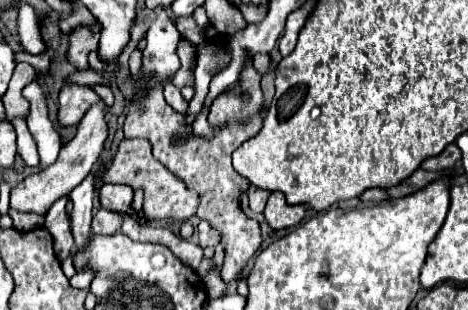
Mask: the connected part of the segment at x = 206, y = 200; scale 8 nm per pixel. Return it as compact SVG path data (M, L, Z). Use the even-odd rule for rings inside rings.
M252 58L246 60L244 68L240 70L240 78L236 82L234 88L226 90L224 94L220 94L214 104L212 104L212 110L210 110L210 124L214 124L216 128L216 134L214 134L214 142L212 140L202 140L202 138L194 138L192 136L192 128L184 124L186 116L184 114L178 114L174 112L164 96L162 96L162 84L158 80L150 82L146 88L144 88L144 98L142 96L134 96L132 100L132 108L134 112L130 112L126 116L126 122L124 122L124 136L126 138L146 138L150 144L152 144L152 152L154 152L154 158L158 158L170 172L174 172L178 178L182 178L186 182L186 186L190 190L196 190L198 196L200 196L200 206L198 206L198 218L202 220L210 220L210 224L214 224L214 228L218 228L222 232L222 244L226 246L226 258L224 258L224 264L222 264L222 270L220 270L220 278L224 282L230 282L230 280L236 280L240 276L240 272L244 270L246 262L254 256L254 252L258 250L260 242L262 242L262 236L260 236L260 226L256 220L250 220L242 210L240 210L240 194L242 190L248 190L250 184L246 184L246 180L242 180L242 176L238 178L234 168L232 168L232 152L244 142L248 140L250 136L254 136L260 126L262 126L262 116L260 116L260 106L262 106L262 90L260 90L260 74L254 70L252 66ZM176 134L186 134L186 140L182 144L174 144L174 136Z

